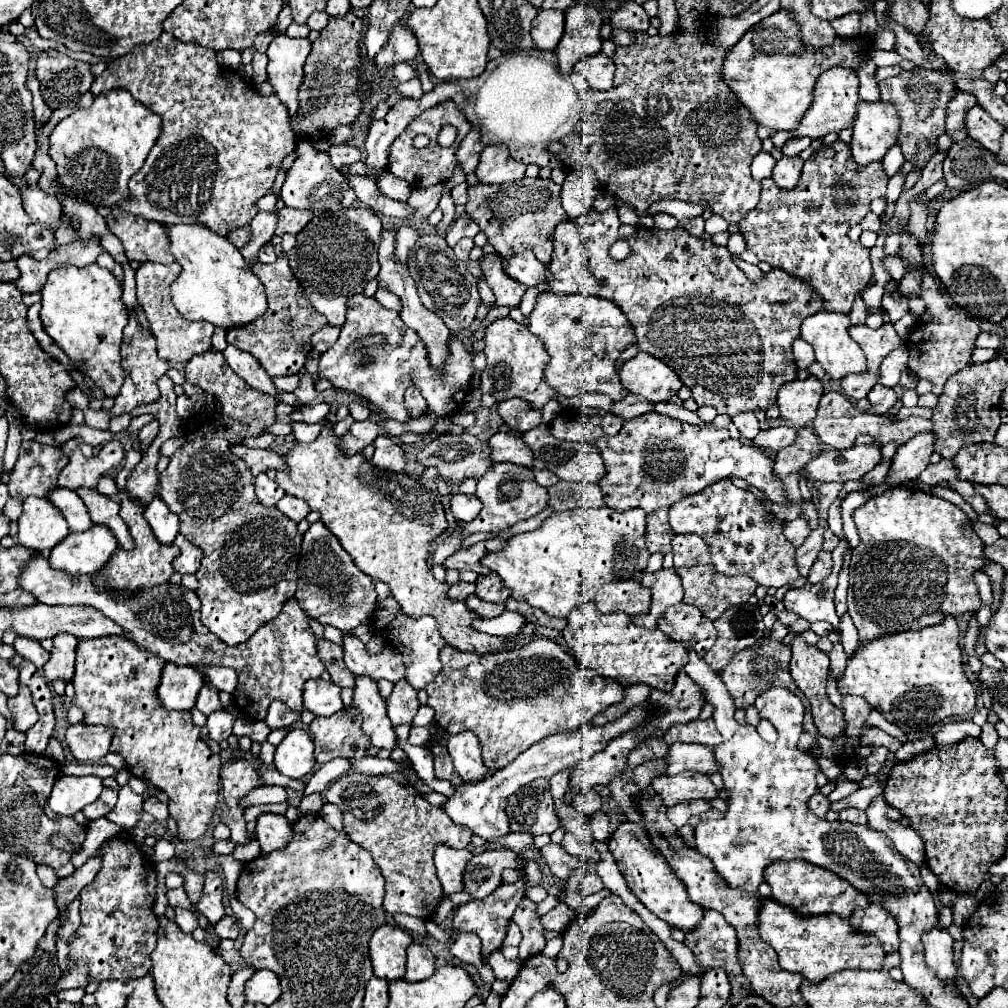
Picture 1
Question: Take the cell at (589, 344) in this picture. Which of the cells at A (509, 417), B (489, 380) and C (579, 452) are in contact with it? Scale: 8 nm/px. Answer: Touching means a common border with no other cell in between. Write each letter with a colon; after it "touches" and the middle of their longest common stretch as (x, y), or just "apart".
A: apart
B: touches (547, 363)
C: apart

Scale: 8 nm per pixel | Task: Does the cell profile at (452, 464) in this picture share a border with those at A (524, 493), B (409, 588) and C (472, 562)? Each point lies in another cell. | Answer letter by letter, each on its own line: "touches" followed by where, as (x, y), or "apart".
A: touches (487, 471)
B: touches (419, 462)
C: apart

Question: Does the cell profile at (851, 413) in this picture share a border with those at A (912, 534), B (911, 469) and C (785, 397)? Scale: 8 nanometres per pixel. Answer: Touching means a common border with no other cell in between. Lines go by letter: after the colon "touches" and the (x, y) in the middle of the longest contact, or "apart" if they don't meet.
A: apart
B: touches (915, 435)
C: touches (817, 408)

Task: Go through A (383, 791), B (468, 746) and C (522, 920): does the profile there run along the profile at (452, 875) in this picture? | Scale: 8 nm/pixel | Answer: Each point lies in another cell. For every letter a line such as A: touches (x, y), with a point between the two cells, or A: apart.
A: touches (435, 865)
B: apart
C: apart

